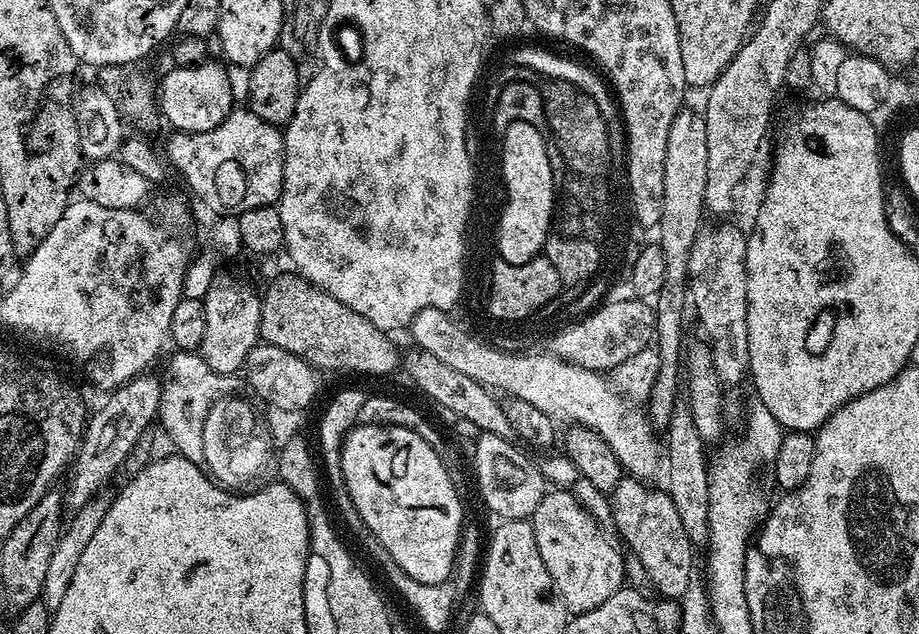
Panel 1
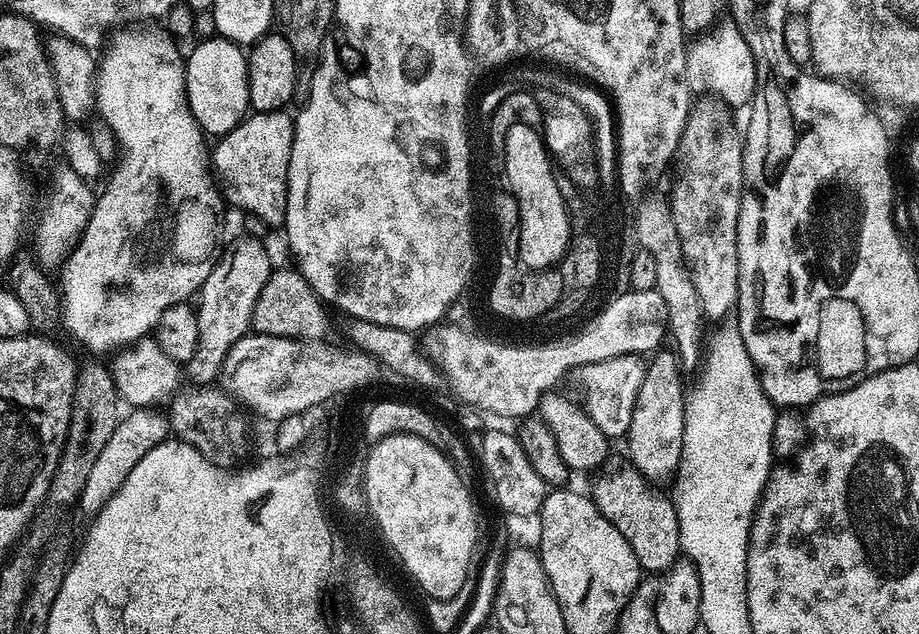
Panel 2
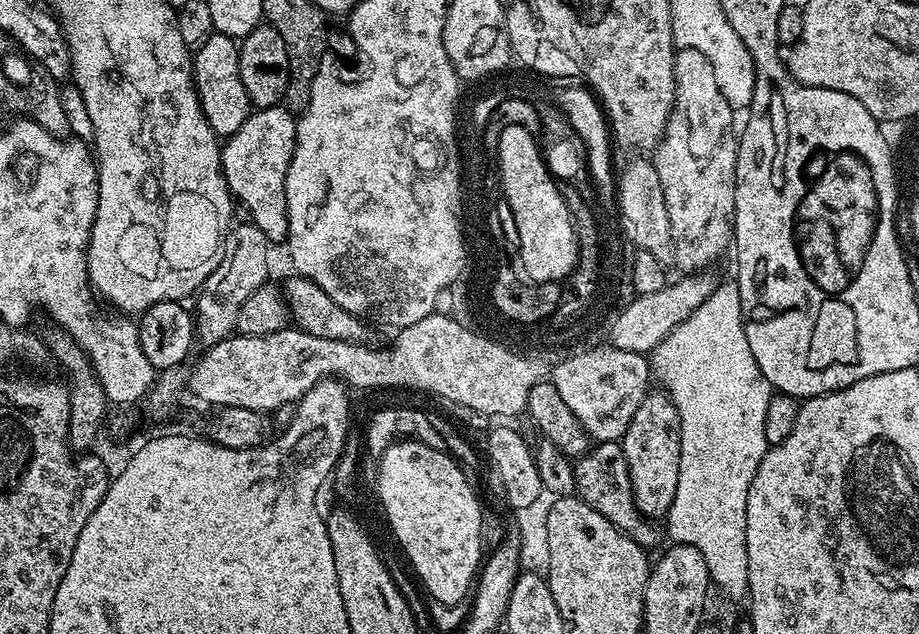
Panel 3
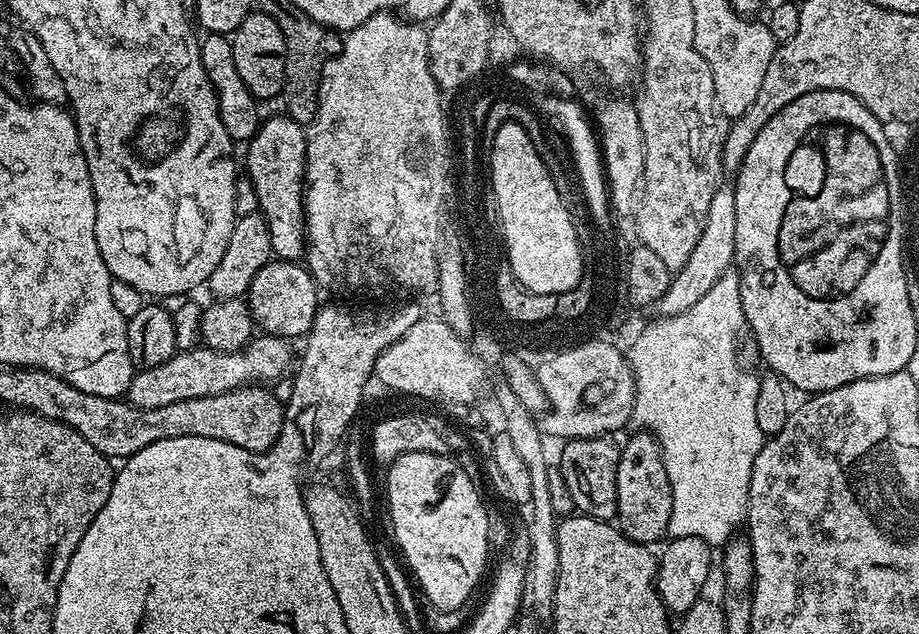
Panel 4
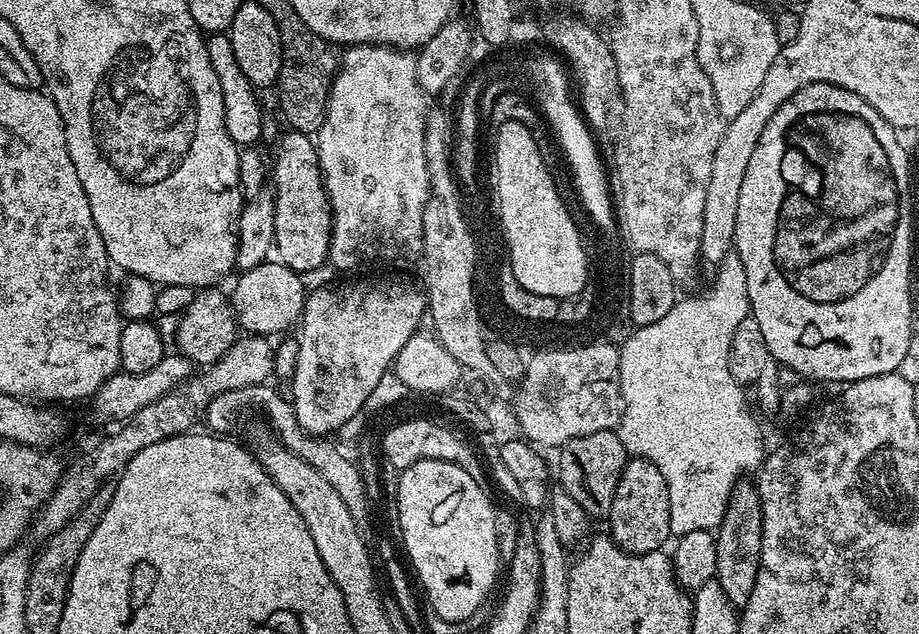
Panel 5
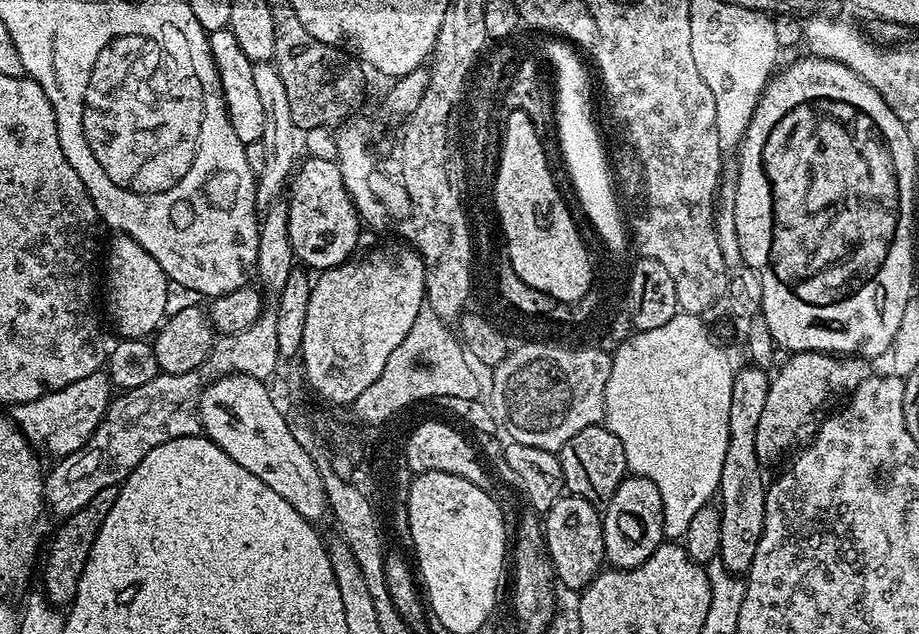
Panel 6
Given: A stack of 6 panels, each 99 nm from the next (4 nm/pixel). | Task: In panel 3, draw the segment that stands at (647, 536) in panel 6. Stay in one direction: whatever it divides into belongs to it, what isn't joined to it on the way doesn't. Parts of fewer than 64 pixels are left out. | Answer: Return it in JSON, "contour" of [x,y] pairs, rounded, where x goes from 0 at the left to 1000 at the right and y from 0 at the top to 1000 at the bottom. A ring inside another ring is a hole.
{"contour":[[[721,615],[706,617],[701,632],[690,647],[686,672],[677,691],[681,735],[686,741],[686,767],[690,773],[690,792],[706,822],[726,815],[738,773],[738,735],[740,733],[740,661],[731,629]]]}

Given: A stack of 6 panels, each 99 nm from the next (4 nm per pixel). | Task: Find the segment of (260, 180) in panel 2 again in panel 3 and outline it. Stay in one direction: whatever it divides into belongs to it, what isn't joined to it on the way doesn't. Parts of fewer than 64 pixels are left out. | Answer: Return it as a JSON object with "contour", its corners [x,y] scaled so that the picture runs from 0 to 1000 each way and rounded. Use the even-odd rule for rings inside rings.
{"contour":[[[312,169],[280,170],[271,175],[268,192],[242,227],[239,254],[248,297],[260,326],[271,333],[273,352],[279,353],[297,386],[308,386],[313,375],[311,274],[322,235],[322,192],[323,185]]]}

